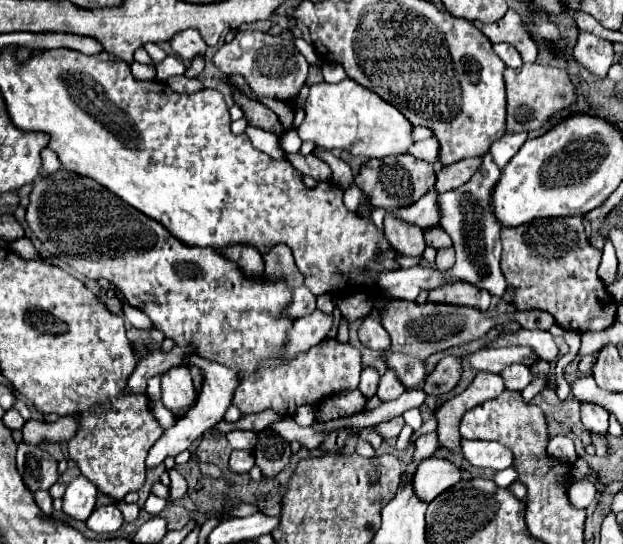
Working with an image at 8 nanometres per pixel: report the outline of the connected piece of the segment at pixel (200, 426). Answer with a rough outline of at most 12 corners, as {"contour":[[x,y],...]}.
{"contour":[[196,354],[203,388],[195,408],[155,442],[155,468],[223,420],[239,372]]}

